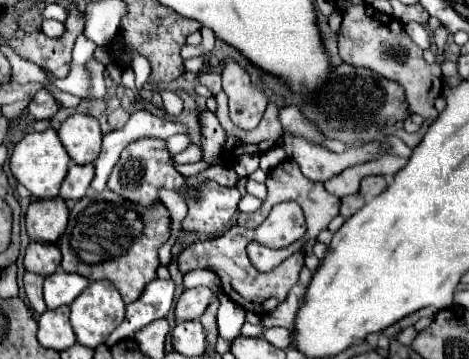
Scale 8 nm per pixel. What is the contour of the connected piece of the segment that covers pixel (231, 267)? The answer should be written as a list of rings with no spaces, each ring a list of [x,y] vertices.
[[[232,225],[220,237],[206,239],[206,241],[194,241],[192,245],[188,245],[184,249],[184,253],[178,255],[178,259],[176,259],[178,269],[182,273],[188,273],[192,269],[210,269],[220,277],[222,289],[232,301],[236,301],[238,305],[254,303],[256,313],[270,313],[288,297],[288,291],[298,283],[298,273],[304,267],[304,255],[294,253],[284,263],[280,263],[276,269],[272,269],[268,273],[260,273],[250,263],[250,259],[246,255],[246,245],[248,245],[248,229],[244,229],[240,225]]]

